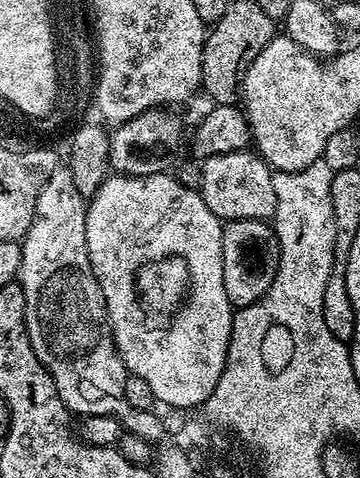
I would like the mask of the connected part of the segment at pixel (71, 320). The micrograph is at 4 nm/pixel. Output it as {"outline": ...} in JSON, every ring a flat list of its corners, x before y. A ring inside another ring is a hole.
{"outline":[[58,168,50,176,50,180,46,180,46,184,42,184,42,192,38,192,38,200,36,201,36,211,34,212,34,220,30,224,27,234,22,239,20,251,22,252,22,264,20,265,20,273,18,281,22,292,24,293,24,323,26,324,26,332,30,336,30,348,34,348,34,356,38,356,41,364,50,372,50,376,54,380,55,387,58,388,59,398,64,406,67,407,69,413,76,416,88,417,90,415,110,415,121,421,123,429,129,434,142,436,144,440,153,446,159,445,166,436,166,426,156,412,142,409,131,408,126,401,126,380,128,379,128,371,125,370,122,360,116,351,116,341,112,339,112,328,108,324,108,314,104,310,104,297,102,296,102,288,98,284,98,280,92,271,92,265,88,259,88,249,86,248,86,200,78,192,78,188,74,185,74,176,72,171,67,168]]}

